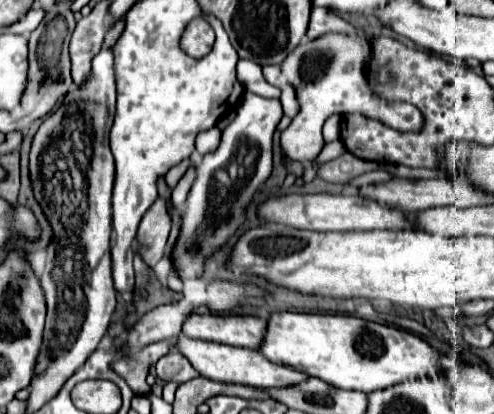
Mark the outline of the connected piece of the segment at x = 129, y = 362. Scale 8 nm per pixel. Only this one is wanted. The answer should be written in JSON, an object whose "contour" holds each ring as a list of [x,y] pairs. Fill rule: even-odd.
{"contour":[[[155,342],[149,344],[137,352],[129,352],[127,356],[123,356],[123,360],[113,362],[111,366],[115,368],[115,372],[119,372],[119,376],[123,376],[127,380],[127,384],[131,386],[131,390],[137,396],[145,396],[151,392],[151,386],[145,382],[149,368],[165,354],[171,352],[171,344],[169,342]]]}

